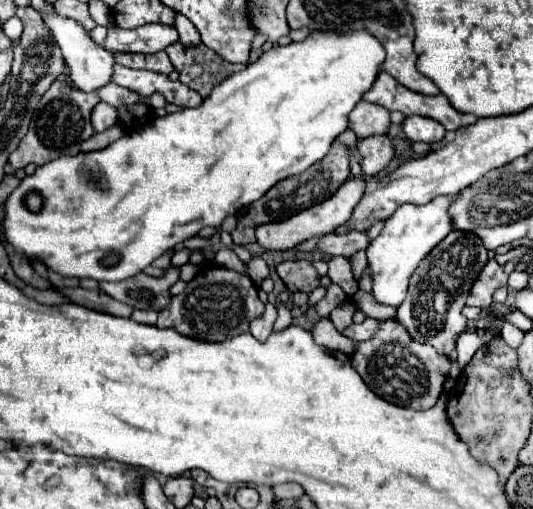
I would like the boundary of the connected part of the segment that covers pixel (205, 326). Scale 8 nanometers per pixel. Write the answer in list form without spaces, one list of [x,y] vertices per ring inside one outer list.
[[[216,265],[204,269],[188,283],[188,287],[182,293],[172,297],[170,307],[166,311],[160,311],[156,327],[158,329],[172,327],[182,335],[200,341],[226,341],[232,339],[234,335],[248,333],[250,321],[258,319],[262,313],[264,303],[258,299],[258,289],[254,289],[252,279],[232,269]]]

